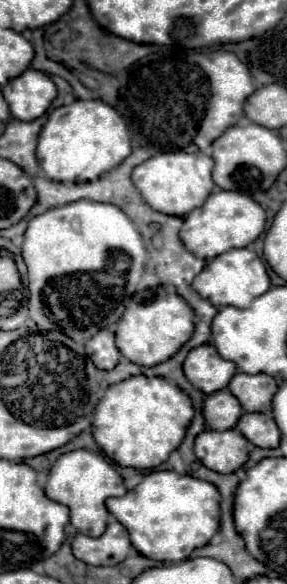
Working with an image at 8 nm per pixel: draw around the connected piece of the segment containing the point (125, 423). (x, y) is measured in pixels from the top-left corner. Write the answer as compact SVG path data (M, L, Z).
M143 374L131 376L119 384L113 384L105 390L105 396L99 400L95 408L95 418L93 418L93 438L97 446L119 466L131 466L139 470L151 470L161 466L173 450L179 448L187 426L193 418L193 404L191 398L177 386L169 384L165 378L153 376L147 378Z

